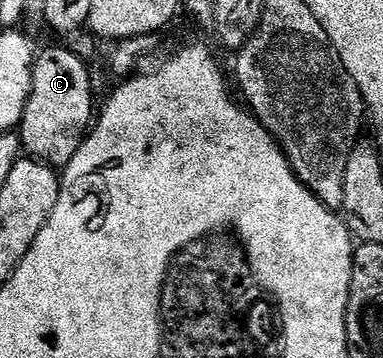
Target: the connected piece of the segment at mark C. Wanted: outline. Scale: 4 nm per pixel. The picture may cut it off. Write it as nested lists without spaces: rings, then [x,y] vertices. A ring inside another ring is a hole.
[[[67,45],[47,47],[44,51],[42,48],[35,57],[29,105],[25,105],[25,117],[19,123],[17,134],[28,156],[56,169],[65,168],[73,161],[93,126],[95,95],[91,92],[91,71],[83,63],[86,63],[84,56]]]

